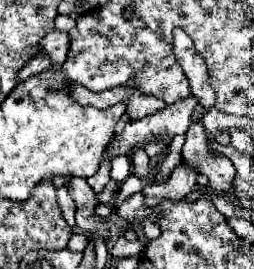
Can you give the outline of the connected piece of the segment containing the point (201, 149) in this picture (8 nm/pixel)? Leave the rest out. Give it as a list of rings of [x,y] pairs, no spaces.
[[[194,121],[186,133],[186,143],[182,149],[182,157],[192,161],[196,169],[206,175],[208,181],[208,193],[212,197],[218,197],[222,193],[228,193],[232,189],[232,181],[236,177],[236,169],[230,163],[228,157],[214,153],[206,143],[206,133],[202,127],[202,121]]]

